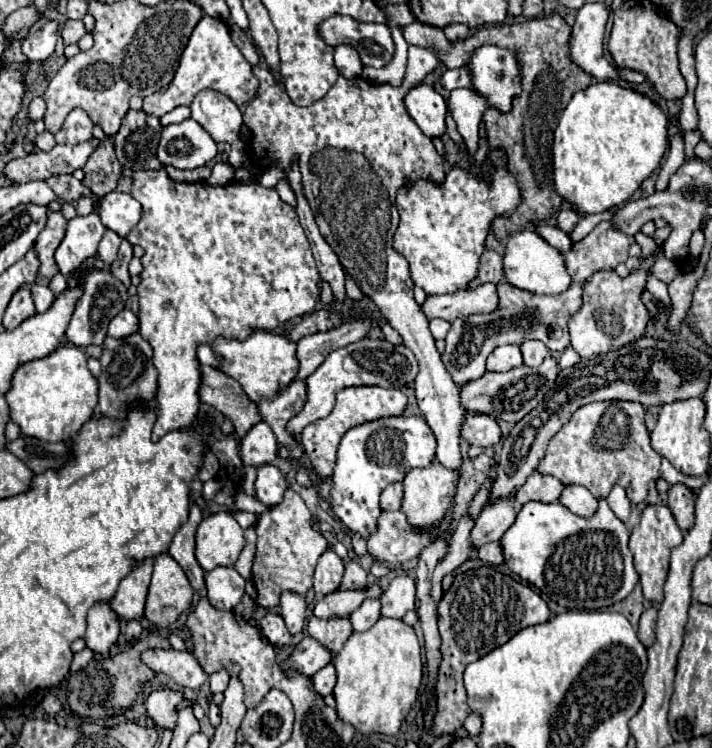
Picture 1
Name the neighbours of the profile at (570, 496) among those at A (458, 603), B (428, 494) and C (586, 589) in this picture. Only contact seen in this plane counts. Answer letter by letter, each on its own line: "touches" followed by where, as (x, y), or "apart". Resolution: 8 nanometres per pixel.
A: apart
B: apart
C: touches (575, 513)

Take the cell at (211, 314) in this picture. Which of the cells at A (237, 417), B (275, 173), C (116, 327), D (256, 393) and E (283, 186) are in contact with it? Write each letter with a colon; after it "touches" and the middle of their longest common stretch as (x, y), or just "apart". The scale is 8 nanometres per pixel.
A: touches (199, 383)
B: touches (264, 185)
C: touches (137, 322)
D: touches (241, 339)
E: touches (283, 200)

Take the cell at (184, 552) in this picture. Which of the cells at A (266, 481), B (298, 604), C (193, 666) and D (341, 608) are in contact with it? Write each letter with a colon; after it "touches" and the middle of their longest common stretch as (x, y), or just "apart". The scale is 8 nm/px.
A: apart
B: apart
C: apart
D: apart

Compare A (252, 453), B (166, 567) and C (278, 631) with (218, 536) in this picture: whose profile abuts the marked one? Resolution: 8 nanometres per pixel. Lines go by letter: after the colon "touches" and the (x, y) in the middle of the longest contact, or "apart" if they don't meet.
A: apart
B: apart
C: apart

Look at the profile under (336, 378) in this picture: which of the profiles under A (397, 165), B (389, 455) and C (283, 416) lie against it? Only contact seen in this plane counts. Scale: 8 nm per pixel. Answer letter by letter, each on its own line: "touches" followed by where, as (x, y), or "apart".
A: touches (416, 359)
B: apart
C: touches (291, 417)

